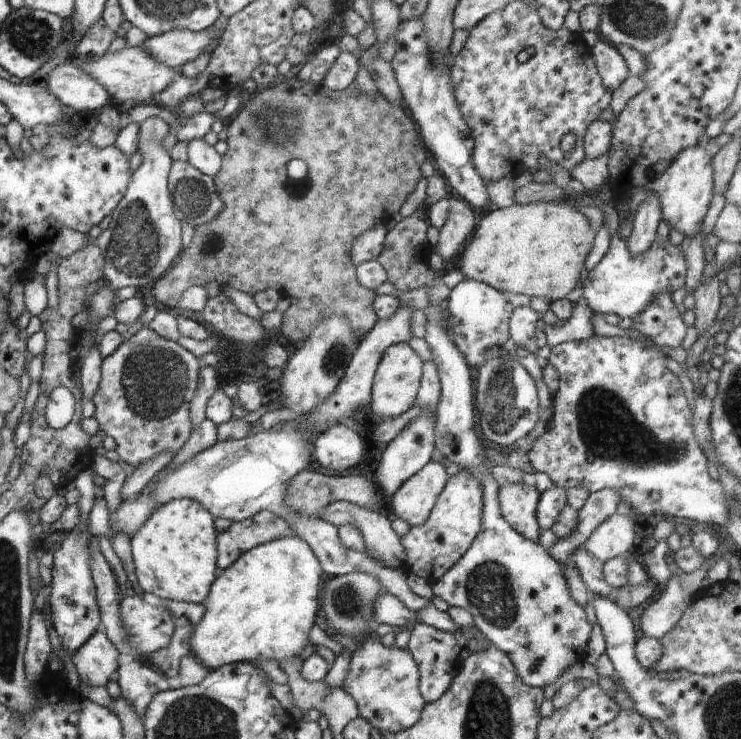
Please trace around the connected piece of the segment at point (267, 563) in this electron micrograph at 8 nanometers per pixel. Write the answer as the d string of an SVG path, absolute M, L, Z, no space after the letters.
M296 536L258 545L239 556L234 564L216 577L205 598L204 614L189 638L195 659L212 671L232 663L276 661L280 665L295 657L304 660L303 651L311 648L310 630L317 616L316 598L322 572L323 568L314 551L307 542Z

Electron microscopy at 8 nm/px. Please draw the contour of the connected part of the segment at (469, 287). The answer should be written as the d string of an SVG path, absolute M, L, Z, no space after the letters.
M464 279L450 291L444 312L447 332L470 368L480 368L486 362L484 352L492 346L501 347L510 338L509 320L513 309L512 303L504 298L504 293L474 279Z

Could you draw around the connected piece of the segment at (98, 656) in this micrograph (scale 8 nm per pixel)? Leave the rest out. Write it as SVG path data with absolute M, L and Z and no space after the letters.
M97 630L71 658L81 682L90 686L105 686L115 678L118 665L118 649L110 639Z

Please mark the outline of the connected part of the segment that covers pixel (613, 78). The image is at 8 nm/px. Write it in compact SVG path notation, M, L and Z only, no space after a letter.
M598 39L589 52L594 59L602 84L606 88L613 91L629 76L629 68L624 57L608 41L603 42Z

